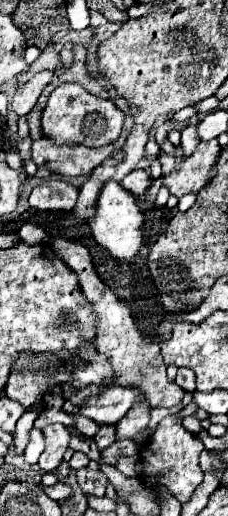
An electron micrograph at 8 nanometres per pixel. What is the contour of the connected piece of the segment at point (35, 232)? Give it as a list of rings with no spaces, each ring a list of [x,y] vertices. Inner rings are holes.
[[[23,224],[19,230],[19,238],[27,244],[41,244],[47,242],[47,234],[35,224]]]

